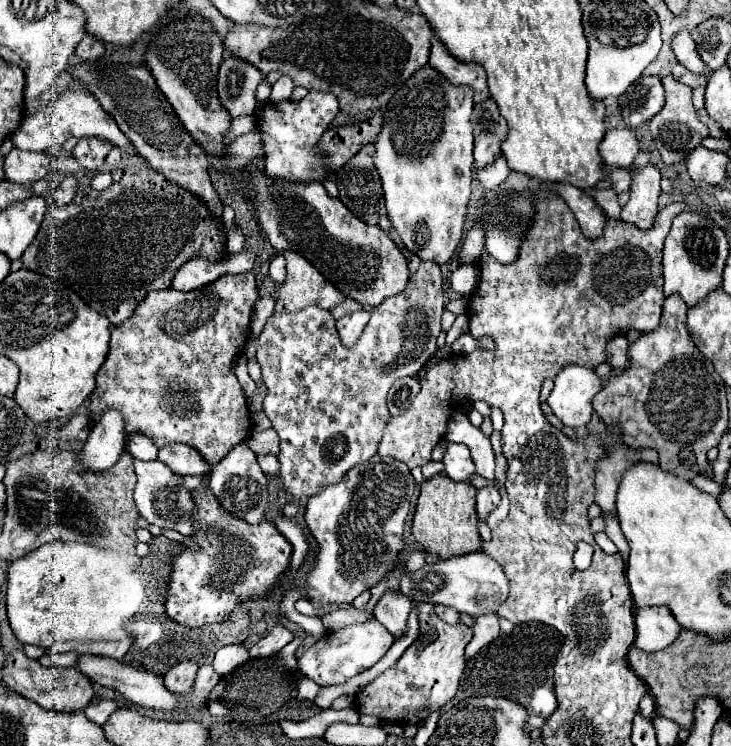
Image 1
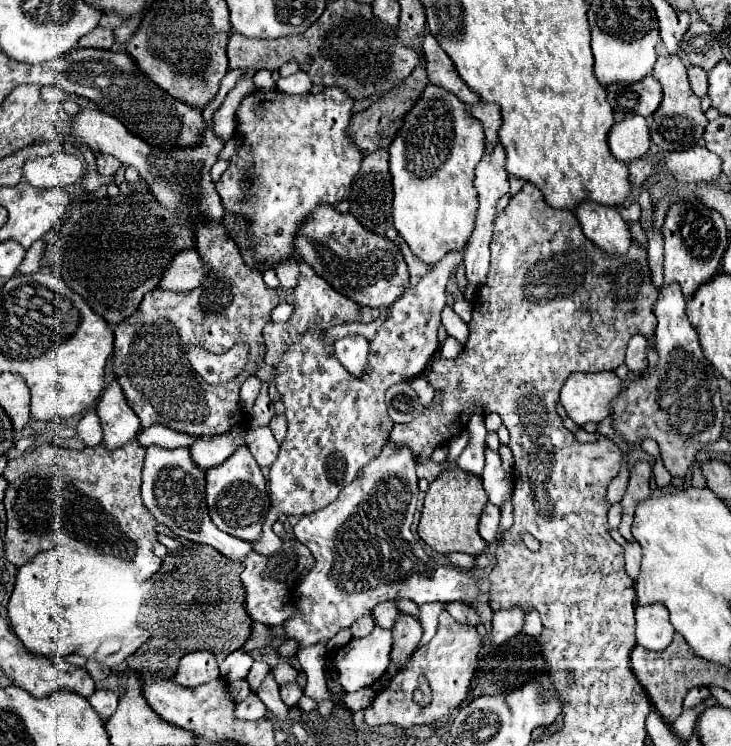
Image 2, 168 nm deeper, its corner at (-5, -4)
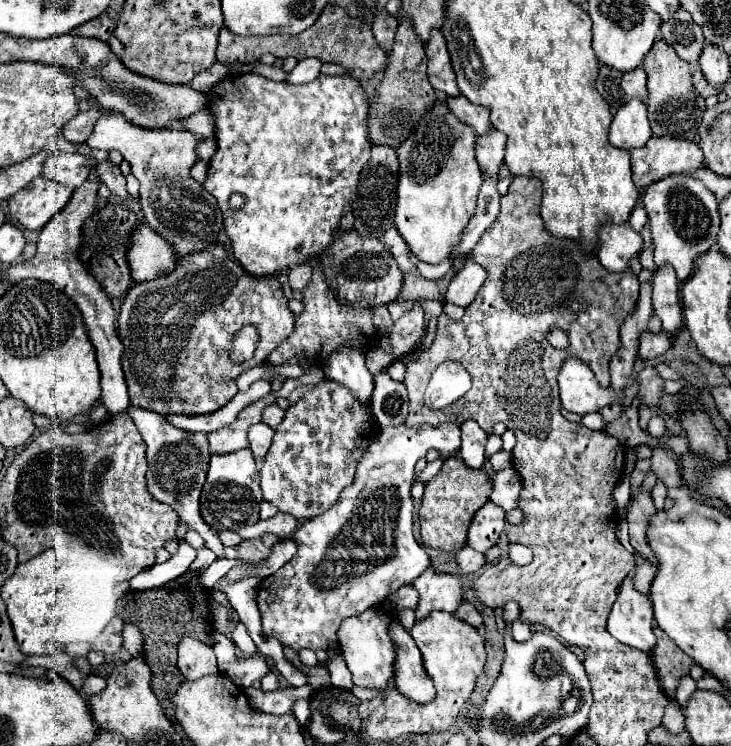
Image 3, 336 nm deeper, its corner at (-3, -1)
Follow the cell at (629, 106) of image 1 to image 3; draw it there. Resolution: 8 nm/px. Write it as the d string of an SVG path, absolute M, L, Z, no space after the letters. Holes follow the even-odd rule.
M601 65L597 77L597 91L611 105L611 109L617 111L633 97L647 101L647 75L643 67L635 67L633 71L621 73L617 69Z

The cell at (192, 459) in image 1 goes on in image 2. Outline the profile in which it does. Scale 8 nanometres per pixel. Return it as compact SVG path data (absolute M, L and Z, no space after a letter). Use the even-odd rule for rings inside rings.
M241 430L223 434L223 436L203 436L189 446L189 454L191 454L191 460L201 470L209 470L217 464L223 464L229 458L229 454L233 454L233 450L243 444L243 440L245 440L245 434Z

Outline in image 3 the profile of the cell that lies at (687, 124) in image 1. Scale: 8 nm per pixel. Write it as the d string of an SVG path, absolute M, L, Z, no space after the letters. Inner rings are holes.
M655 41L647 57L643 59L643 69L647 73L649 89L649 121L655 137L675 137L693 141L699 131L699 121L705 111L705 99L695 91L691 83L691 65L671 49L665 41Z

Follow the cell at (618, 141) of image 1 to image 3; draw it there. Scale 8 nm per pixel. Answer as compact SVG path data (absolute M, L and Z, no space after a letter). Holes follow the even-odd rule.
M631 99L623 105L611 123L609 141L613 147L619 149L633 149L641 147L651 137L651 127L647 119L647 105L639 99Z

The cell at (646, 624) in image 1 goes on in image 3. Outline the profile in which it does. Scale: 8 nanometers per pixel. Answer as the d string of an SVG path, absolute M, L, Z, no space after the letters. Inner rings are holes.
M625 577L619 587L617 601L607 619L607 629L619 643L639 651L649 653L655 647L651 601L635 591L631 577Z

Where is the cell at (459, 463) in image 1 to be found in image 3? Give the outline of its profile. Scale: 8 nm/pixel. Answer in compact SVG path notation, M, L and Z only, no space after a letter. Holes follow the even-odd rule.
M465 421L461 425L459 457L471 469L481 469L481 465L485 461L485 443L487 443L487 433L479 427L477 421Z

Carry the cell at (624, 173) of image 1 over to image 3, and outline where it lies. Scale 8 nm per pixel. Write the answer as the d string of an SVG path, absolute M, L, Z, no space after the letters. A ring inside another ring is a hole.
M651 137L643 147L629 153L637 187L647 187L673 173L693 173L693 169L705 165L697 143L685 139Z

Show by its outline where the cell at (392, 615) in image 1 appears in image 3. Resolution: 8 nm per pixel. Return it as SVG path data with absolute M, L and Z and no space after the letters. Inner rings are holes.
M393 621L389 627L395 651L397 651L397 663L395 663L395 685L401 695L415 703L429 703L435 699L435 685L429 679L421 653L411 639L409 631L401 627L399 621Z

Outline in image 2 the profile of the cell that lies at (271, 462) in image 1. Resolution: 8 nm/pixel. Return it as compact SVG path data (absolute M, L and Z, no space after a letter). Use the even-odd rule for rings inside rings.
M251 428L245 436L245 446L251 450L259 468L267 474L279 452L279 444L273 438L273 432L269 428Z

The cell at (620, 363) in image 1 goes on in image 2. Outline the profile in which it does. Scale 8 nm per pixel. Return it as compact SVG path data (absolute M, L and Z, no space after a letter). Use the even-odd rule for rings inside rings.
M633 336L633 338L629 340L625 366L627 366L631 372L635 372L635 374L641 374L641 372L647 370L645 348L647 348L647 338L645 338L645 336Z

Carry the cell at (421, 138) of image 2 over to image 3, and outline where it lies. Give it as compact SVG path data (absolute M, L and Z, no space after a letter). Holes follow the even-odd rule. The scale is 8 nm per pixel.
M443 101L435 103L421 119L415 133L397 149L399 187L395 207L395 227L411 253L425 263L449 259L463 229L477 207L477 193L483 183L475 159L475 131L461 123Z

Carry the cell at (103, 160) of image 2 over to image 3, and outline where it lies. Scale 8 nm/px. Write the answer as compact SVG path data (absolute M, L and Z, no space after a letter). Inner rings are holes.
M99 163L97 165L97 177L101 183L105 183L109 187L109 191L117 197L121 197L121 201L129 201L131 195L125 189L125 175L121 173L121 169L113 163Z

